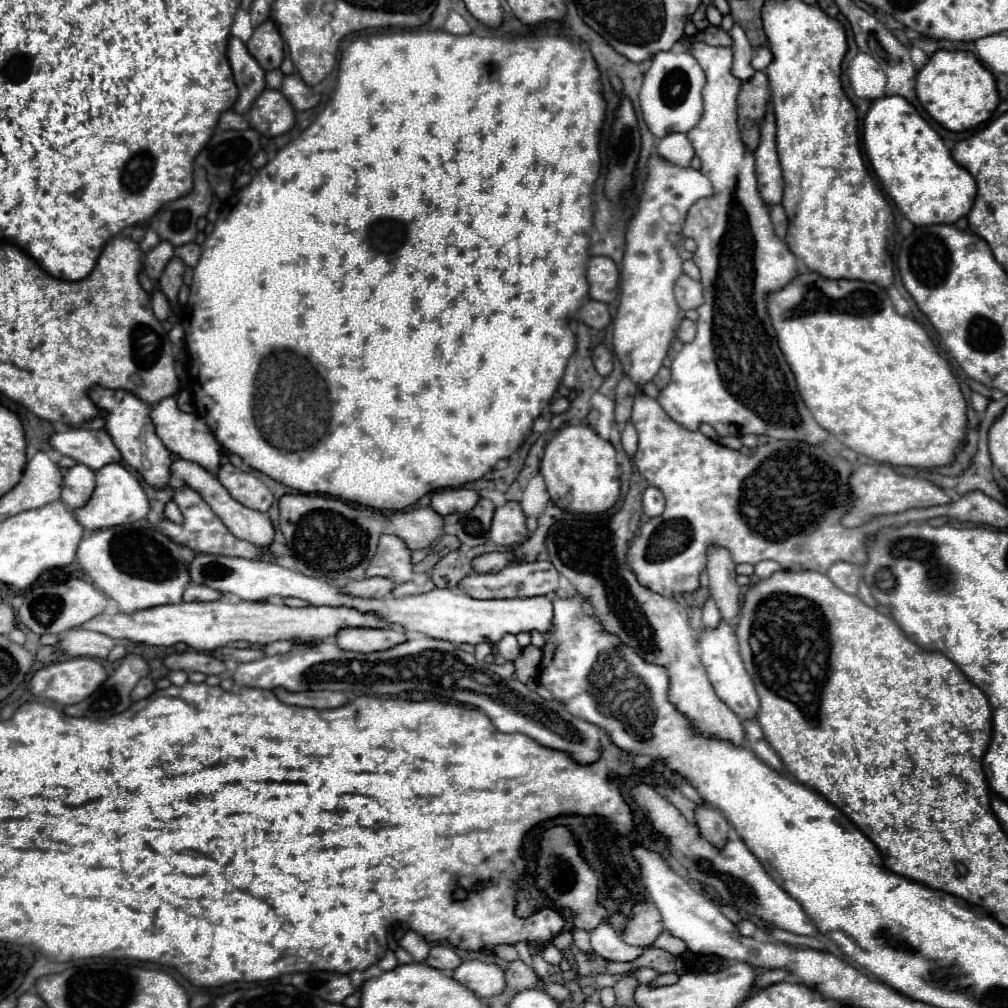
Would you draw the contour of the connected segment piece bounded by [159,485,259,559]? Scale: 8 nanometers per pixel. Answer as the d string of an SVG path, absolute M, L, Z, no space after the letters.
M179 487L175 489L175 497L173 501L179 505L185 521L183 525L175 525L171 521L161 521L159 529L163 533L167 533L173 541L181 543L181 545L187 545L189 549L193 549L195 553L213 553L213 555L233 555L233 557L245 557L245 559L255 559L259 557L259 547L247 543L247 541L241 541L237 539L235 535L229 533L229 529L223 525L223 521L213 513L213 509L209 509L209 505L203 501L203 497L193 491L191 487Z

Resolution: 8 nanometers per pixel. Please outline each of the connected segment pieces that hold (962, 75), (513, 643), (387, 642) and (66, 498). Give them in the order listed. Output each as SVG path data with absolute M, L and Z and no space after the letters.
M937 51L937 53L933 53L933 57L929 57L929 63L917 73L915 91L917 91L919 103L923 105L923 109L939 125L943 125L949 131L969 131L969 129L975 129L977 125L989 121L991 113L999 105L995 77L977 61L977 57L971 51Z
M513 635L503 637L503 639L497 643L497 653L503 655L507 661L515 661L517 655L519 655L519 651L521 651L521 647L519 647L519 643L517 643L517 639L515 639Z
M401 627L393 629L341 629L337 633L337 645L355 653L387 651L407 641L407 633Z
M75 465L65 471L63 487L61 487L61 501L69 509L77 509L87 503L95 487L95 471L85 465Z

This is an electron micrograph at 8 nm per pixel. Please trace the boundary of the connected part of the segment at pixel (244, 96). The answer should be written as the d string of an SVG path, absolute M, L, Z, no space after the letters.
M237 37L229 39L227 45L227 59L233 69L235 83L239 87L239 97L233 105L233 111L245 115L259 93L265 89L265 71L257 65L257 61L249 55L245 43Z

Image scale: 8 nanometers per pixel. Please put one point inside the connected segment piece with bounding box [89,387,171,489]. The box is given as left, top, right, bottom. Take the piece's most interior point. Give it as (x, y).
(127, 422)

